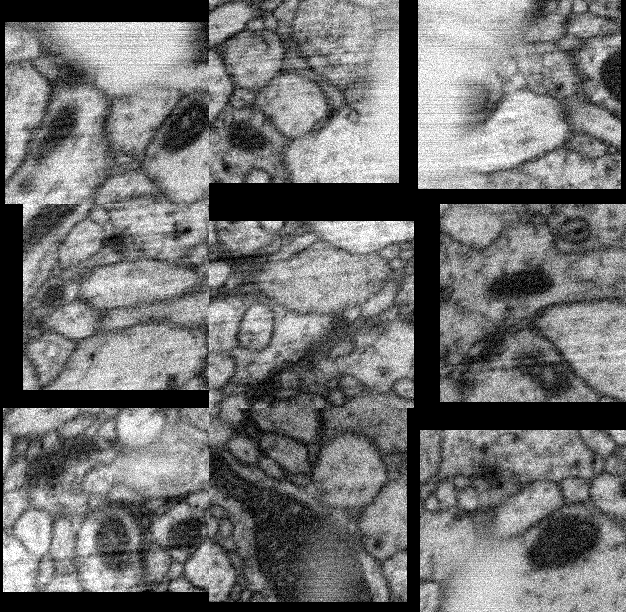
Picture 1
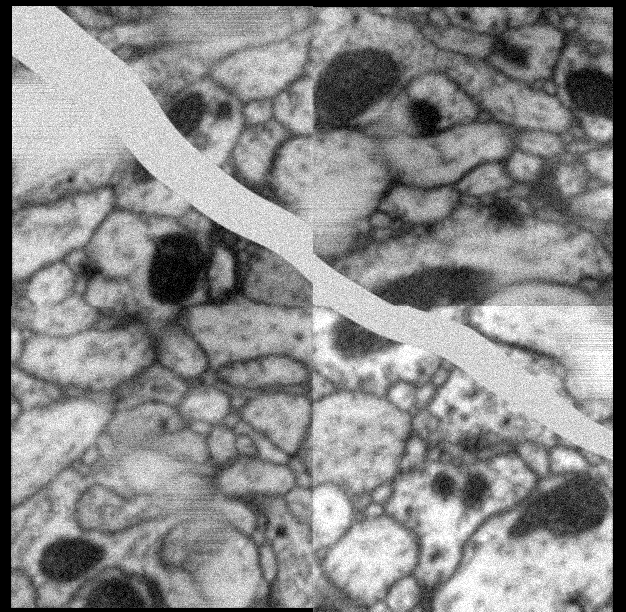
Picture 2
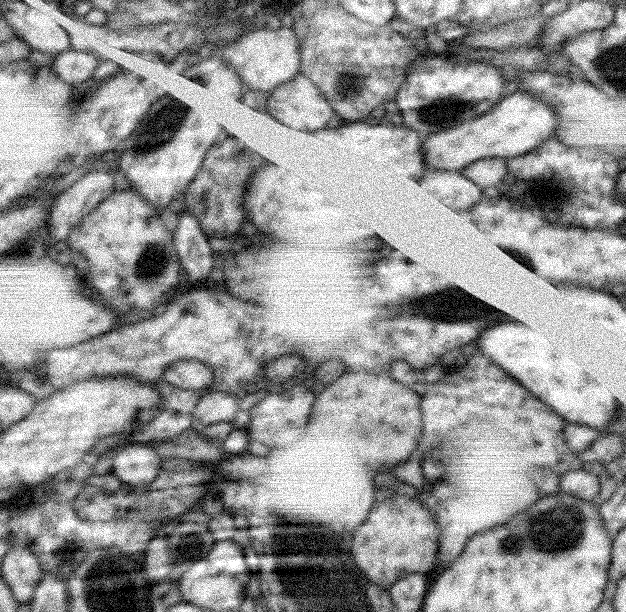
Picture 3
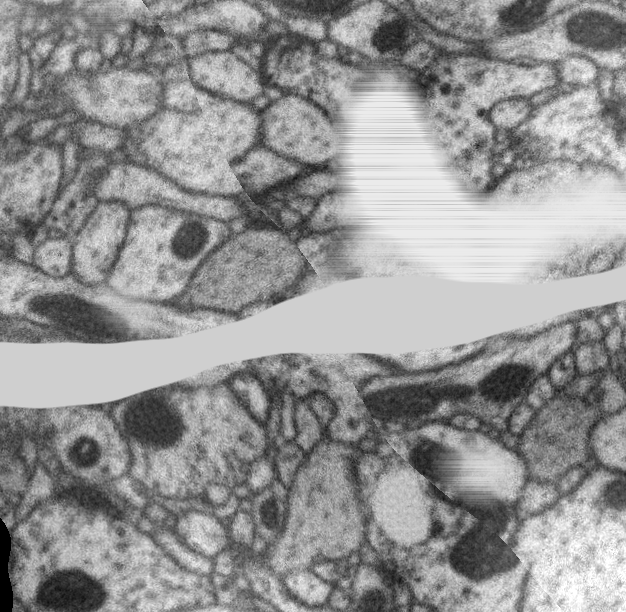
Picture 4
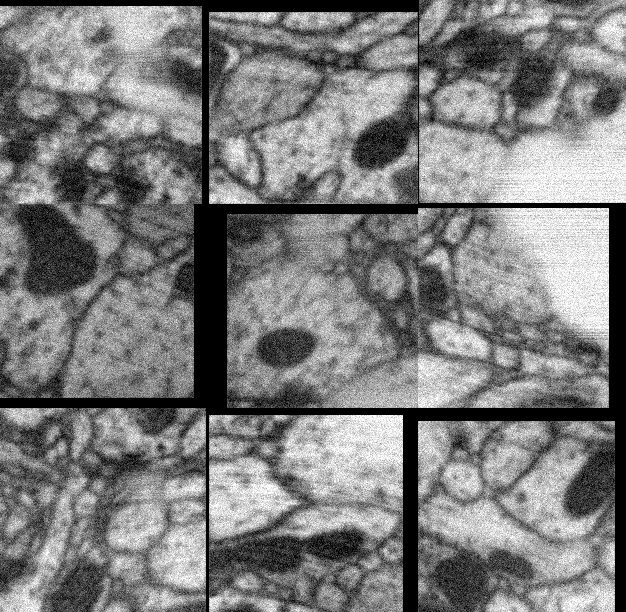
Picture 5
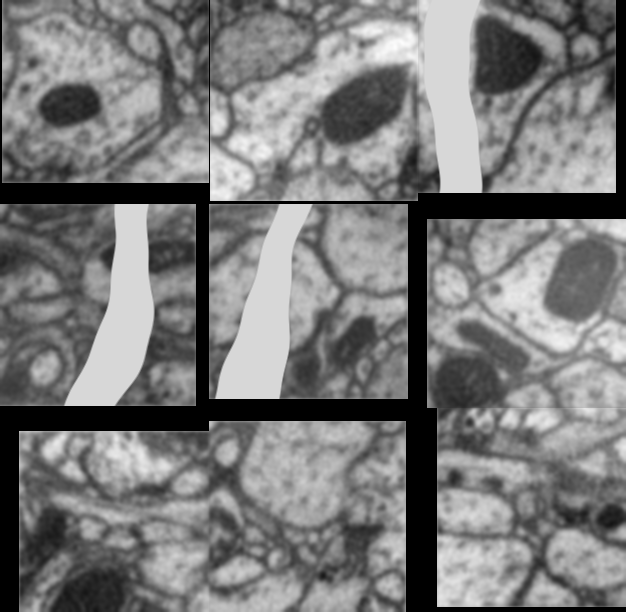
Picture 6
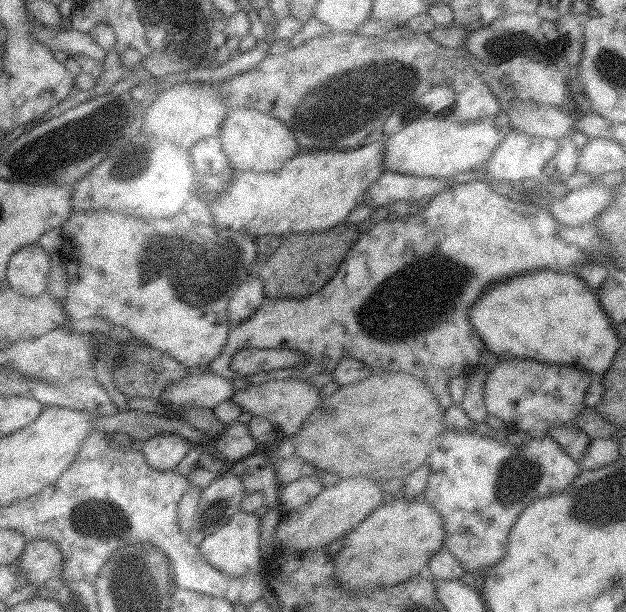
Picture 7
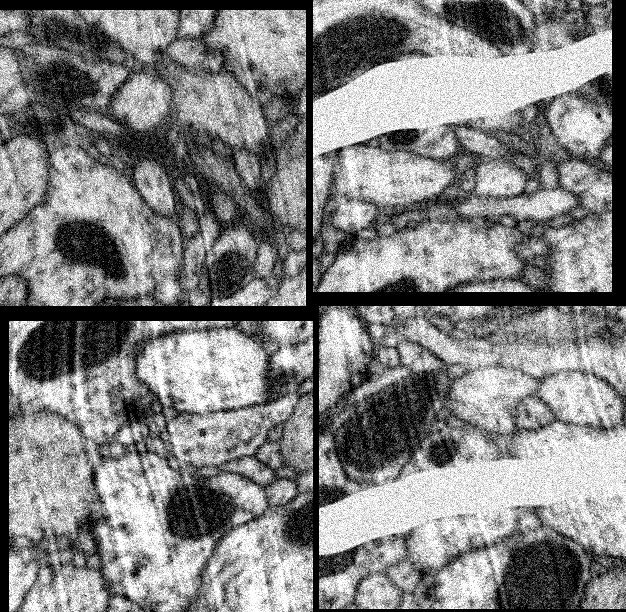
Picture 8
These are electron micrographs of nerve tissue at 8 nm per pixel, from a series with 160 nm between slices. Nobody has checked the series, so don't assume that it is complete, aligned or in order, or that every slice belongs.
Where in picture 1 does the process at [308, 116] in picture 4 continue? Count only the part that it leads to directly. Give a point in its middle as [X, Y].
[524, 126]

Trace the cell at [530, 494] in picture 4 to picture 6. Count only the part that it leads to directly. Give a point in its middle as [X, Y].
[584, 49]

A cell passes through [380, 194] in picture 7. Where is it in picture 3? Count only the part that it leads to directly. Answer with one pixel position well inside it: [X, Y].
[452, 191]

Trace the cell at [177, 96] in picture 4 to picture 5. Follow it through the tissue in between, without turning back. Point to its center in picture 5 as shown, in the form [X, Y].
[187, 510]

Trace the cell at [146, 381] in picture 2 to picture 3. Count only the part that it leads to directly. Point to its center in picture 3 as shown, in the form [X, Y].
[175, 399]

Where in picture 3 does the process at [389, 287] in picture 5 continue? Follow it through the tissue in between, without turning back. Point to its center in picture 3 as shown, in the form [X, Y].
[137, 464]

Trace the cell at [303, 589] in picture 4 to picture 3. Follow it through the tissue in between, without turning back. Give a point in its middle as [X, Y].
[220, 581]

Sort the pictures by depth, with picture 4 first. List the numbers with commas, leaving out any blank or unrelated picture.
4, 5, 6, 8, 7, 2, 3, 1

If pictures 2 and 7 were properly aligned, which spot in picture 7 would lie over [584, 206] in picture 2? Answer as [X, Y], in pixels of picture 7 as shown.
[605, 199]

